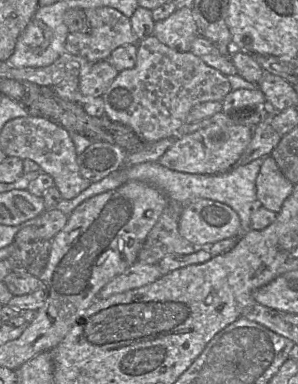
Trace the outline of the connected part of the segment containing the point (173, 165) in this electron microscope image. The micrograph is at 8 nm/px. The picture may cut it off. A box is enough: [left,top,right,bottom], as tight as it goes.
[157,119,253,175]

